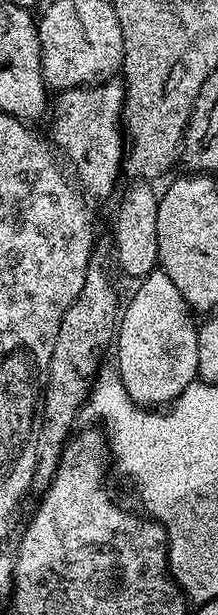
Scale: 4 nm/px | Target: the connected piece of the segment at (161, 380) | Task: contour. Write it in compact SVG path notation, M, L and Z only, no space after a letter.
M153 270L138 286L126 308L124 305L118 321L115 366L124 390L134 403L143 408L159 408L170 405L196 381L197 326L190 318L192 315L182 294L164 270Z

